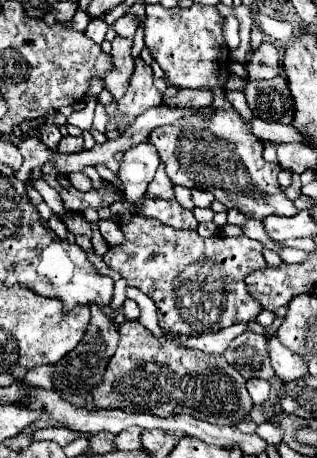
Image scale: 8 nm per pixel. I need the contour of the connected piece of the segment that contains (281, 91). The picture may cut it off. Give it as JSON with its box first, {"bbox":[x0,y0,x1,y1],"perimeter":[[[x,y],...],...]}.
{"bbox":[244,76,294,124],"perimeter":[[[284,76],[256,82],[250,80],[244,88],[244,96],[256,118],[282,124],[290,124],[294,118],[294,98],[290,96]]]}

